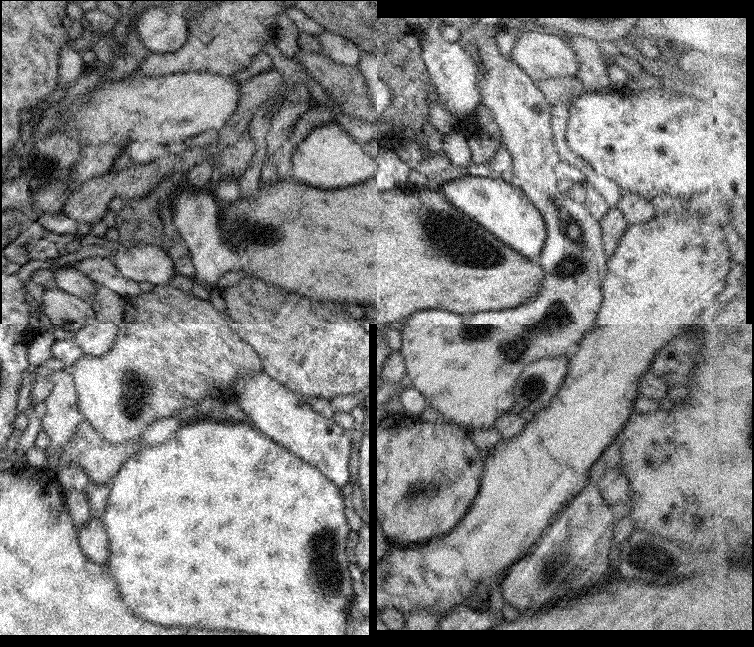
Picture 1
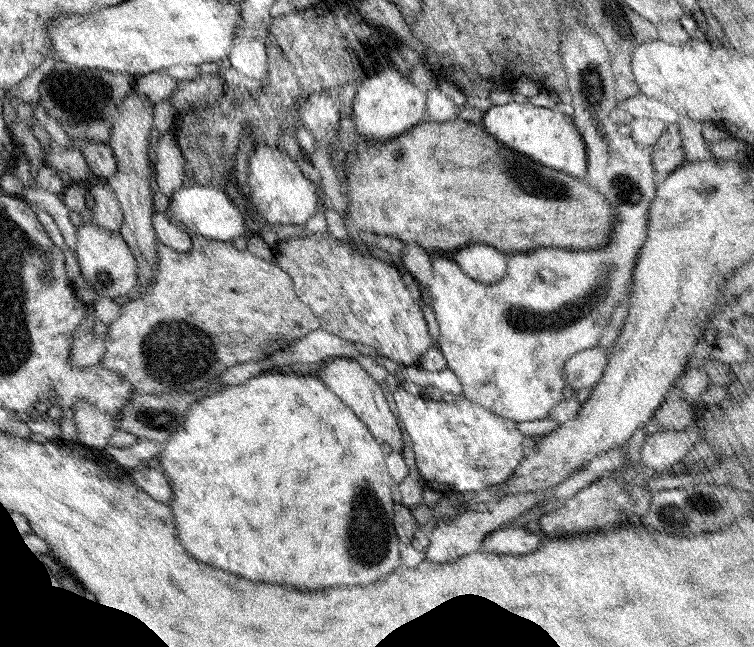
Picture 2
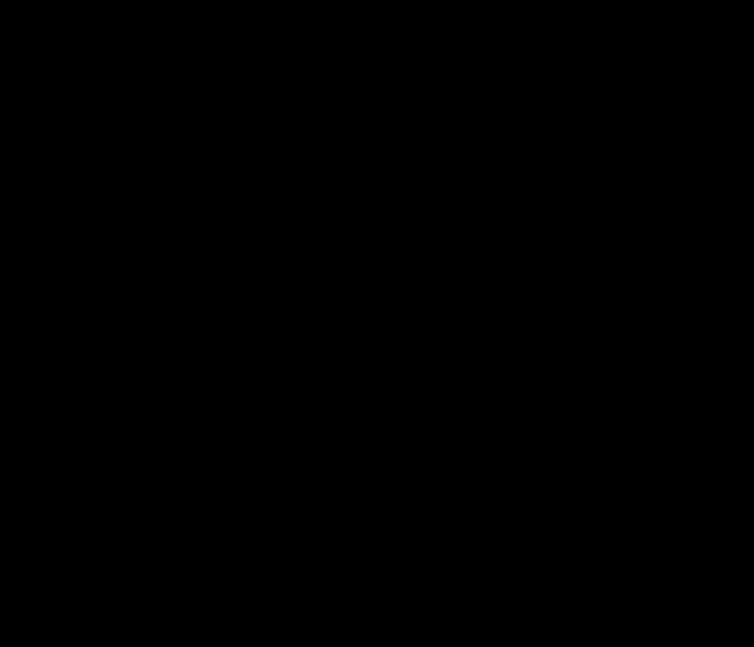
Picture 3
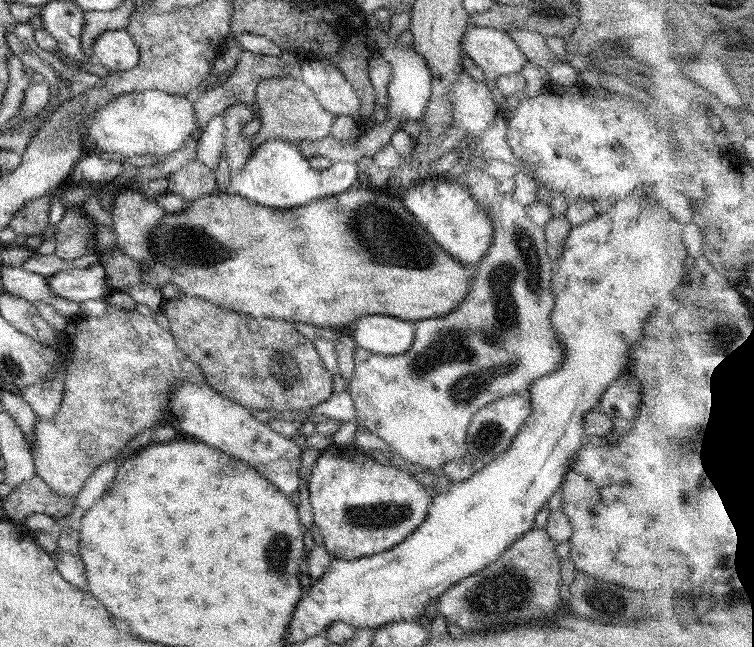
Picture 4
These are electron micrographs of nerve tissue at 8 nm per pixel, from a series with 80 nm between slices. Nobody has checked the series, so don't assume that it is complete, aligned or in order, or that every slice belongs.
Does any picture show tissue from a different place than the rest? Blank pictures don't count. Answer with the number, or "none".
none

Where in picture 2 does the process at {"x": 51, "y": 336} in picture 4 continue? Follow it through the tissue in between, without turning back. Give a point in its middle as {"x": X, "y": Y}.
{"x": 107, "y": 214}

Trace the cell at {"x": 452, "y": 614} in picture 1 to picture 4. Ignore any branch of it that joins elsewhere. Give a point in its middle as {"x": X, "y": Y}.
{"x": 402, "y": 636}

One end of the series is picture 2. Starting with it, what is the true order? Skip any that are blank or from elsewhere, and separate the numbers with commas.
2, 1, 4

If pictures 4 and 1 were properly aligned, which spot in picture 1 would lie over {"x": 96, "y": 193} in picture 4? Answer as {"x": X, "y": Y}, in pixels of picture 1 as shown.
{"x": 149, "y": 179}

